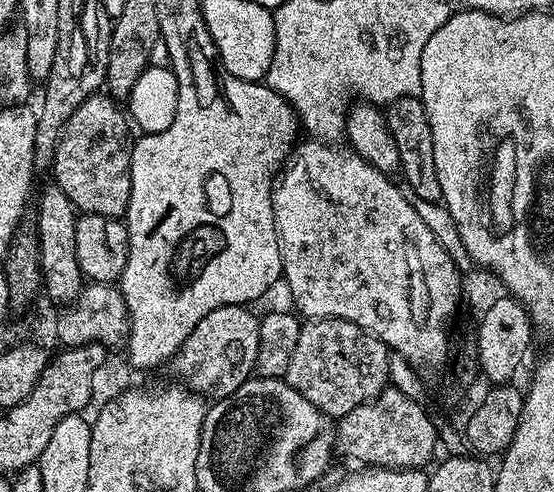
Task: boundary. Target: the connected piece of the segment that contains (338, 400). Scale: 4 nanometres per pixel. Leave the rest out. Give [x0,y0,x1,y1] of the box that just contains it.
[284,317,391,419]

